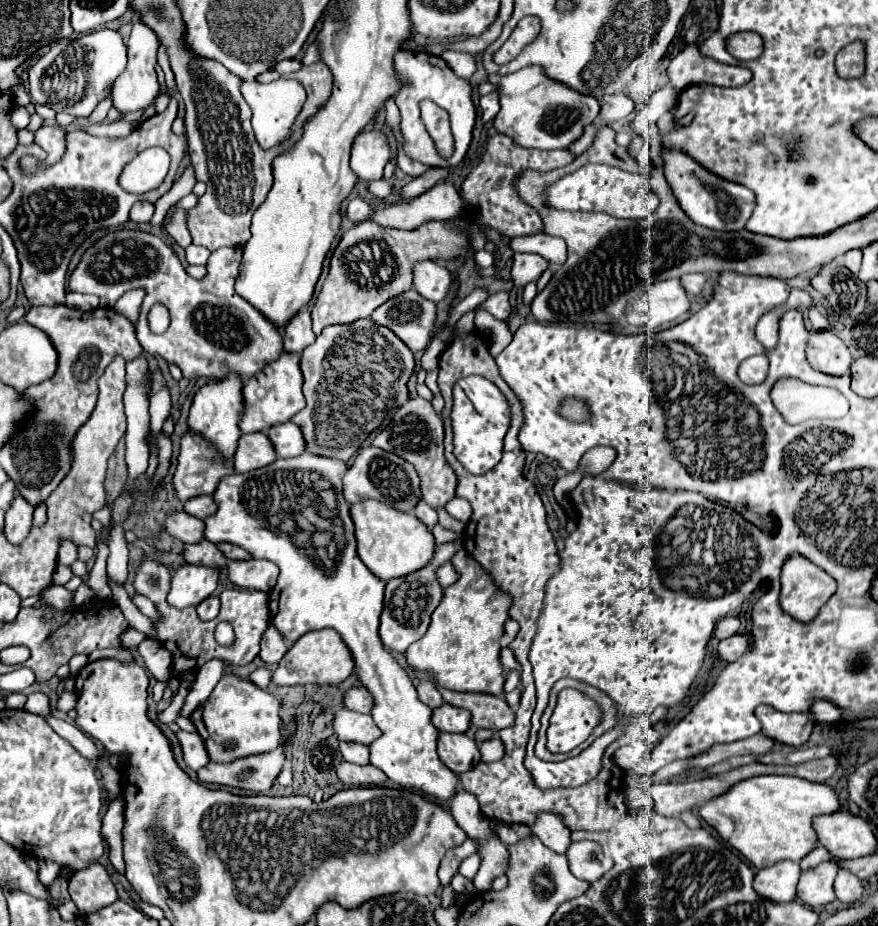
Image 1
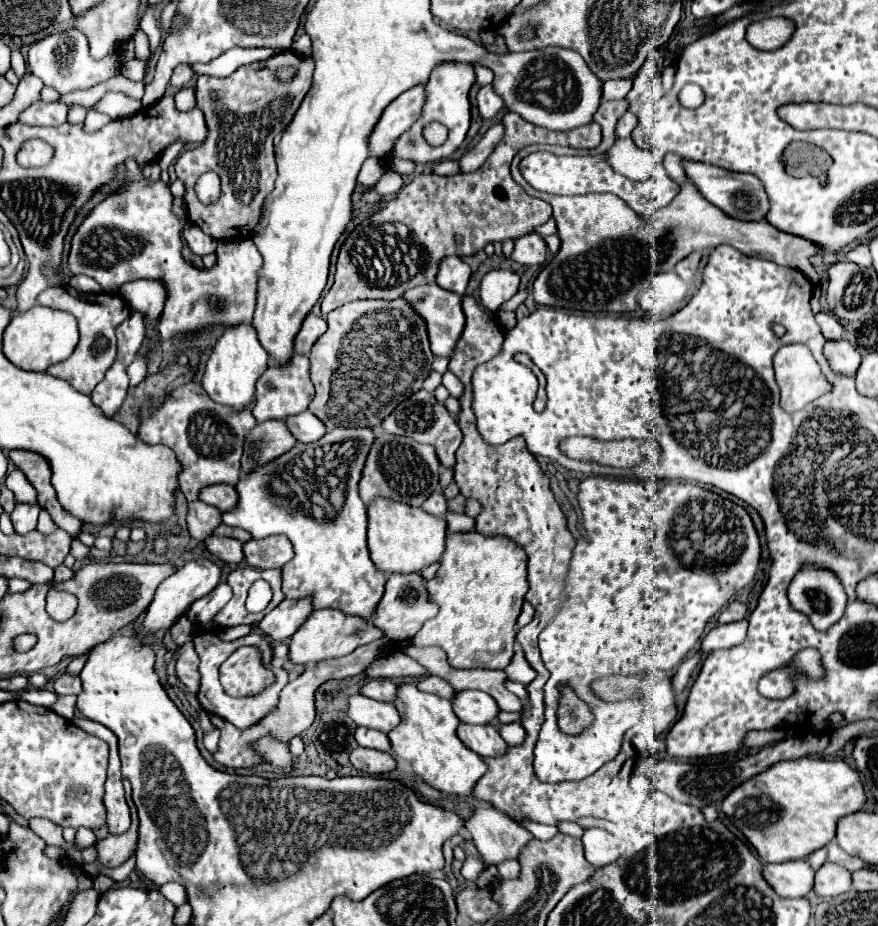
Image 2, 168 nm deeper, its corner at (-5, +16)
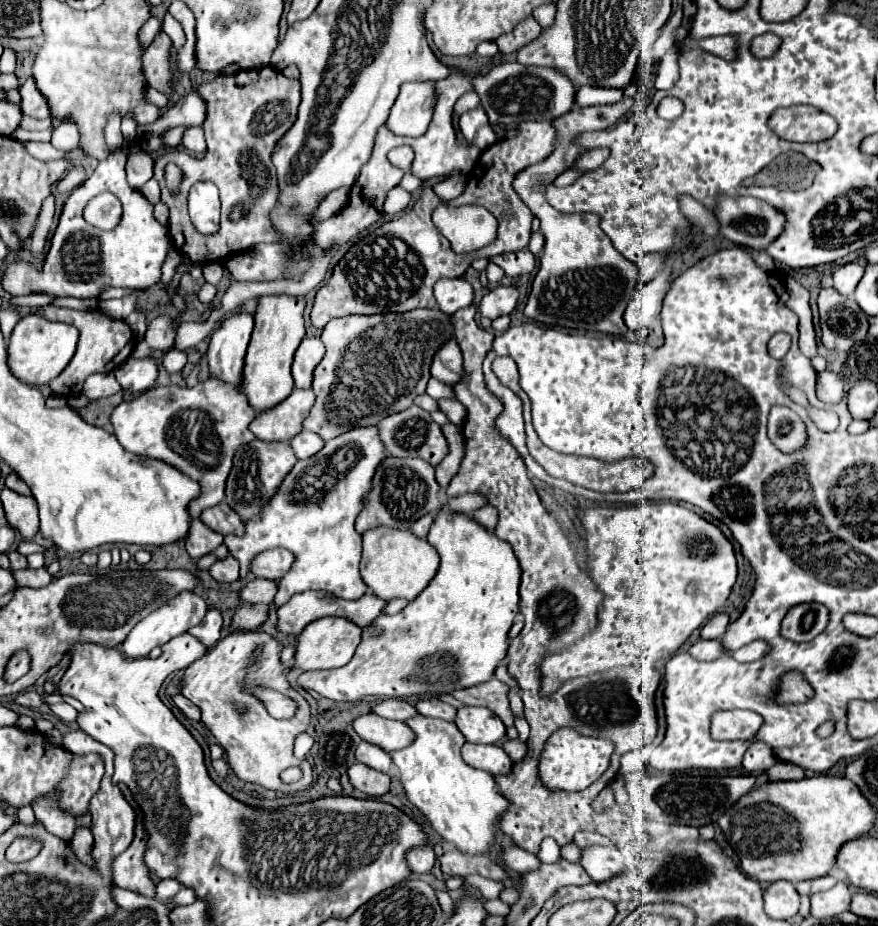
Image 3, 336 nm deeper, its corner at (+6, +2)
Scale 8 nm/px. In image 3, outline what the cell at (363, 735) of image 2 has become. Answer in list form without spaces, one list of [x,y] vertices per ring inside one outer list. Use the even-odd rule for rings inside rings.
[[[361,742],[359,748],[357,748],[357,760],[375,768],[375,770],[381,770],[381,772],[391,772],[393,770],[393,762],[391,762],[391,756],[389,752],[381,750],[379,746],[373,746],[373,744],[367,744],[367,742]]]

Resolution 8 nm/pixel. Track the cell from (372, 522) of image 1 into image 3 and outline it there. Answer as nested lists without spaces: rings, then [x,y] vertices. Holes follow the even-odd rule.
[[[379,526],[363,534],[363,558],[361,558],[361,578],[373,590],[375,596],[389,602],[393,598],[415,600],[437,574],[439,554],[437,550],[421,538],[415,538],[409,530],[395,530]]]

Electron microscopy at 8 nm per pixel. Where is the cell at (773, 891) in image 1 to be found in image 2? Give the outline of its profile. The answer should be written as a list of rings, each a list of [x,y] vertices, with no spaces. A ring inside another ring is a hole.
[[[806,860],[764,864],[764,880],[782,898],[804,898],[814,886],[814,870]]]

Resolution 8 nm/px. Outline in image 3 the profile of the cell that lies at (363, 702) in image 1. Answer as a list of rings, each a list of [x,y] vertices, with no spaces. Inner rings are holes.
[[[381,700],[379,704],[375,704],[373,712],[389,720],[407,720],[409,716],[417,714],[415,706],[409,704],[407,700]]]

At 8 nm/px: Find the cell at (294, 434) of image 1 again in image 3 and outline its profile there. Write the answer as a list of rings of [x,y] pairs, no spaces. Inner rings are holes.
[[[303,430],[301,434],[297,434],[289,444],[291,444],[291,448],[295,450],[295,456],[297,456],[299,460],[311,458],[313,454],[317,454],[317,452],[325,446],[325,442],[323,442],[317,434],[307,432],[307,430]]]

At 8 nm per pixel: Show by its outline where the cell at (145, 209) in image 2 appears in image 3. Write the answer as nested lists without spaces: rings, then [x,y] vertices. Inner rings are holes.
[[[117,150],[101,160],[79,188],[63,204],[59,224],[51,238],[51,248],[45,256],[43,268],[37,270],[25,260],[9,262],[3,276],[1,288],[9,294],[51,294],[51,296],[77,296],[77,298],[97,298],[107,288],[131,288],[144,290],[150,282],[159,282],[161,264],[171,246],[171,236],[167,226],[161,226],[153,216],[153,204],[125,180],[125,160],[127,156]],[[99,192],[113,192],[123,204],[123,216],[117,228],[105,232],[85,222],[83,208]]]

